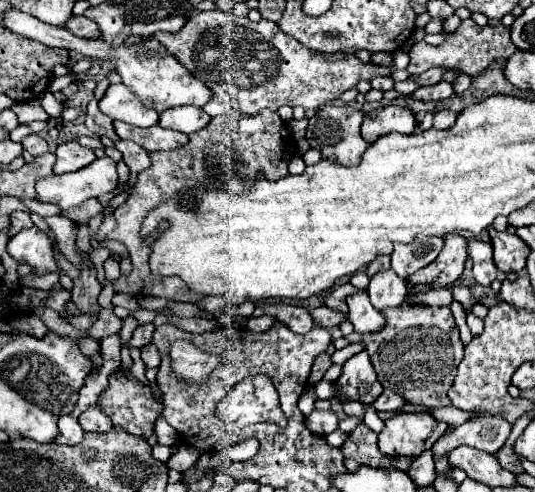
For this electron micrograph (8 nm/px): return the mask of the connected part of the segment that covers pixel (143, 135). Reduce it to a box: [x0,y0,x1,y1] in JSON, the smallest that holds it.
[114,121,188,153]

